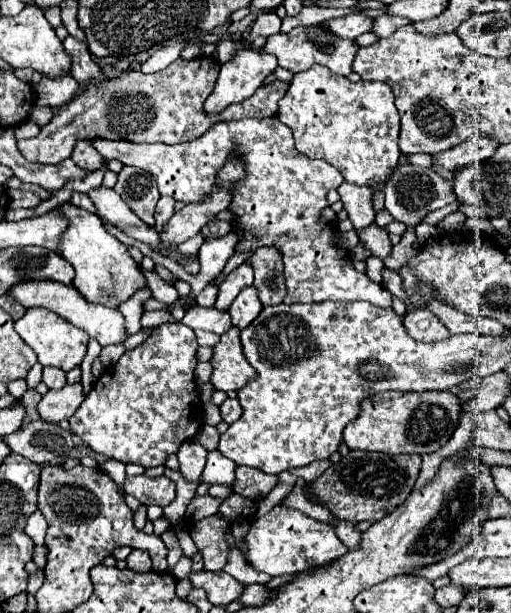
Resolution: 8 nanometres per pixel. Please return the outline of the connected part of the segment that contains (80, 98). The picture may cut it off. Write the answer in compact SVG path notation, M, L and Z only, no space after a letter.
M180 58L156 74L126 72L108 80L100 90L90 88L78 94L64 110L42 126L36 138L22 140L20 152L30 162L58 164L70 156L76 140L90 140L90 136L162 144L190 142L212 126L212 120L202 112L202 104L210 96L216 78L218 64L208 58Z

